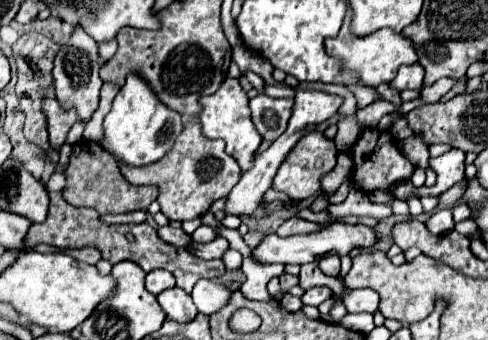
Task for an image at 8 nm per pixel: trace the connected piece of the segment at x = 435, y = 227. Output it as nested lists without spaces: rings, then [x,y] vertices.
[[[437,210],[437,212],[433,212],[425,226],[433,234],[447,234],[447,232],[451,232],[453,226],[455,226],[455,222],[451,218],[451,210]]]

